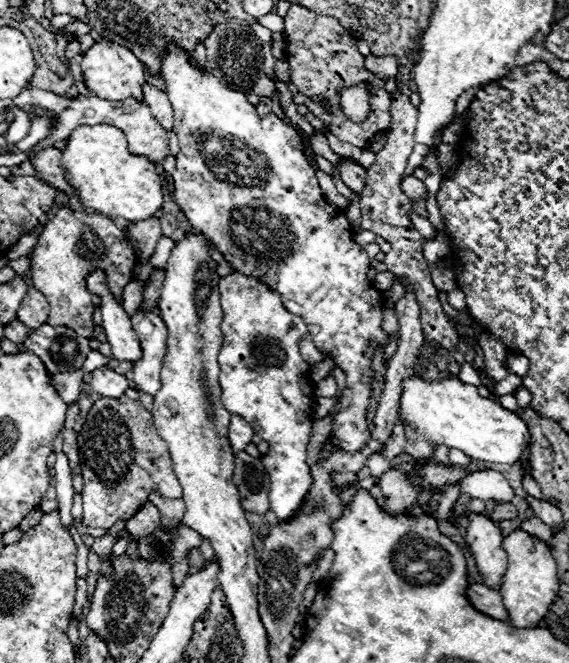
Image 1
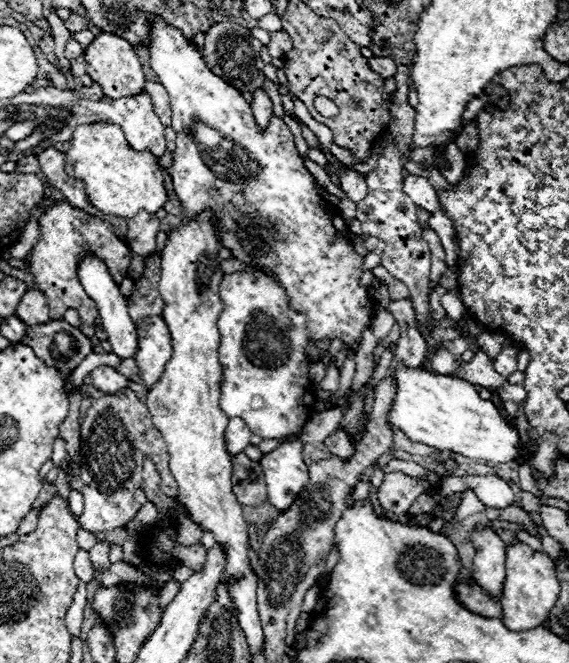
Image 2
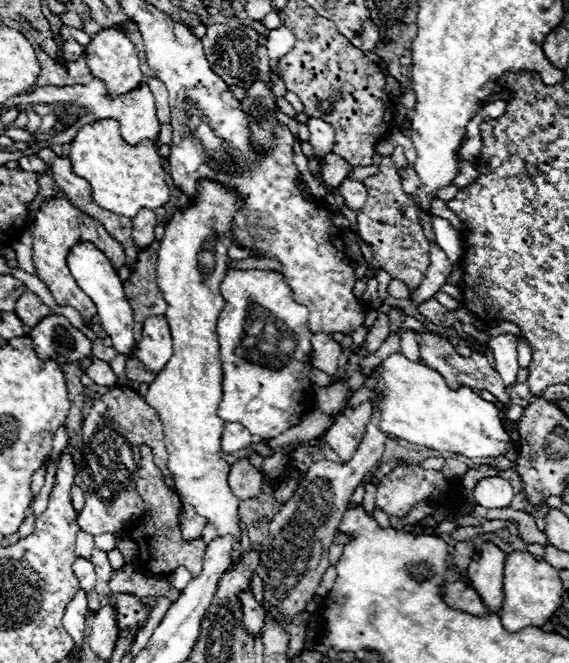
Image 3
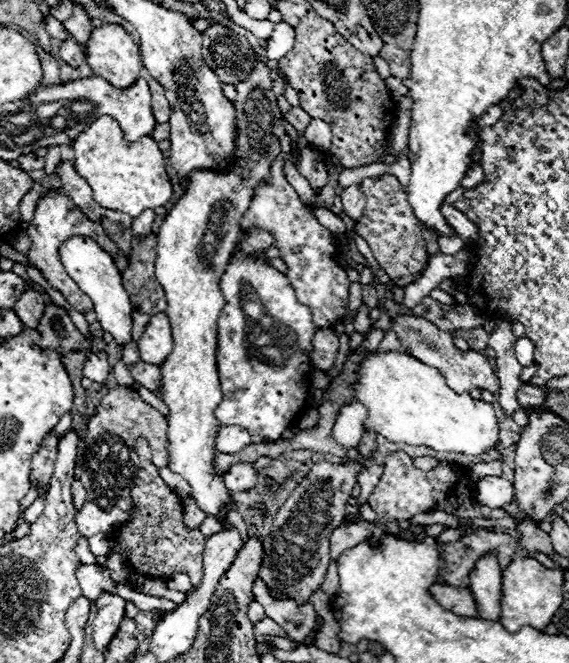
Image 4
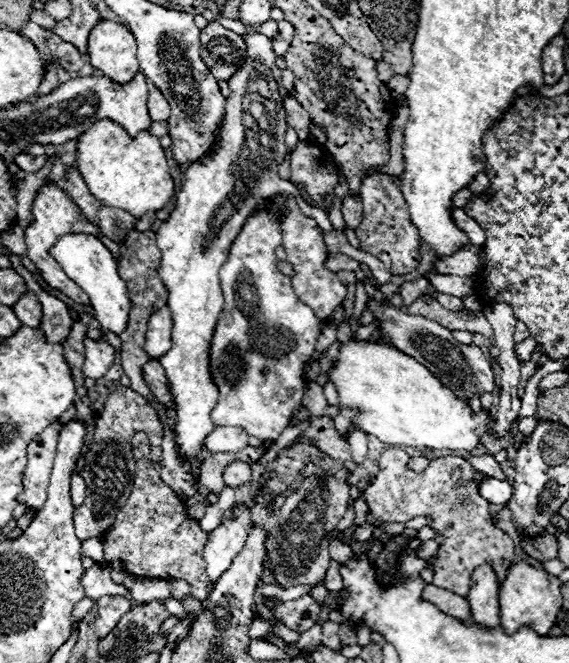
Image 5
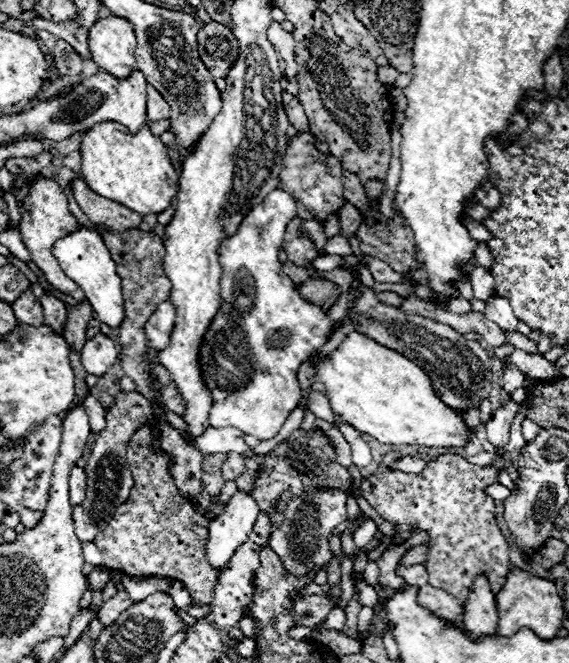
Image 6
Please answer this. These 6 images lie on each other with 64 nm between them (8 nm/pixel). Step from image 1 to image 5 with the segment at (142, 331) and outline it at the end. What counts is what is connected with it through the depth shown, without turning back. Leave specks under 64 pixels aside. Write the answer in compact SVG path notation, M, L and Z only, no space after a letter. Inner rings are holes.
M164 306L162 310L158 310L158 314L150 316L148 322L144 350L150 358L160 358L164 352L170 350L172 346L170 332L172 332L172 312L168 310L168 306Z

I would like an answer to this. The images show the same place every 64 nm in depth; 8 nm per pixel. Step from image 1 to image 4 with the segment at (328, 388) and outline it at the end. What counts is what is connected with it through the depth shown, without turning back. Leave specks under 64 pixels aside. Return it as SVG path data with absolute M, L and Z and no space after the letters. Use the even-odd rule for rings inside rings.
M332 328L318 330L314 336L314 350L310 354L310 362L318 370L328 370L338 354L338 336Z

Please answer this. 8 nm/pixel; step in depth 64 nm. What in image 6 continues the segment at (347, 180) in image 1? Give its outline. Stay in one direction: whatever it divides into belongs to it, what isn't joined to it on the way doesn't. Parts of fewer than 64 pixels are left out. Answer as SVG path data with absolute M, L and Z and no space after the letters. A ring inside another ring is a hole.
M346 202L344 208L340 210L338 218L340 218L340 236L344 236L344 238L354 238L354 234L358 232L358 226L362 224L360 212L358 212L350 202Z

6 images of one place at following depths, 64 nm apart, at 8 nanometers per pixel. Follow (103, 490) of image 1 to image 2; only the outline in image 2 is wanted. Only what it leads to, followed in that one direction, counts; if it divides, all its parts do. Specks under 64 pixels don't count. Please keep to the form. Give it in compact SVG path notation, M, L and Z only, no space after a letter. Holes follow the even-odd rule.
M126 388L118 390L118 394L106 394L90 406L82 420L80 438L82 438L82 462L80 462L80 478L84 482L84 512L78 516L78 524L86 532L108 532L114 528L126 528L128 522L138 514L138 510L146 504L146 494L142 492L142 462L144 456L150 454L158 464L160 486L164 494L178 496L176 480L168 468L168 452L162 434L154 426L152 414L146 404L136 398L136 394Z

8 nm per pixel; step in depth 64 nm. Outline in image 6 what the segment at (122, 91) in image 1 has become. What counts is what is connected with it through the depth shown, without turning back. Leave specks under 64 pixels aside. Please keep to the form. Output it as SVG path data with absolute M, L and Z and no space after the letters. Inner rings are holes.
M100 18L90 28L92 60L116 78L126 78L136 68L136 34L126 18Z

